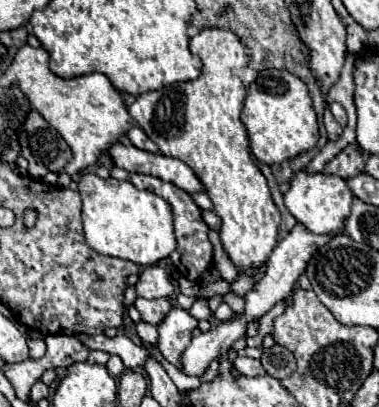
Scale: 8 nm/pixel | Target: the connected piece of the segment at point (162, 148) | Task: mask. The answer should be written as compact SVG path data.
M203 28L195 38L189 40L189 50L193 56L201 58L201 62L203 62L199 78L195 78L191 82L171 84L157 92L141 94L129 106L129 114L145 130L147 138L157 144L159 154L173 156L173 158L185 162L195 172L195 176L199 178L199 182L205 188L205 194L213 202L213 212L221 218L219 240L223 244L225 254L231 258L231 262L235 264L239 274L253 276L257 272L257 268L267 260L267 256L271 254L271 250L277 242L277 228L281 222L281 214L279 214L277 206L273 204L265 176L251 160L247 130L245 130L245 124L241 122L245 88L241 84L239 72L247 66L249 56L247 56L245 46L239 42L239 38L233 32L219 30L219 28Z

